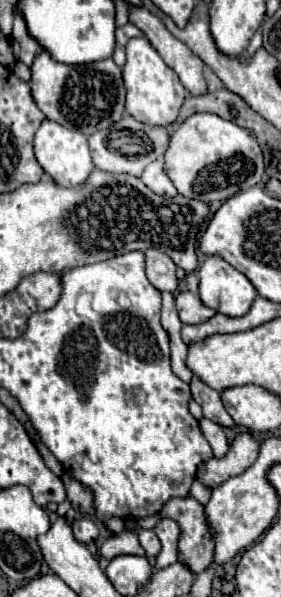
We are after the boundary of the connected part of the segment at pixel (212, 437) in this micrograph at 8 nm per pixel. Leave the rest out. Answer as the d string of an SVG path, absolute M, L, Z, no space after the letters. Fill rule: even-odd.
M201 418L201 420L199 420L199 426L201 426L203 436L207 438L207 442L209 442L211 448L213 448L213 456L215 456L215 458L221 458L221 456L229 450L229 442L227 442L227 438L225 438L223 428L221 428L217 422L211 422L209 418Z

